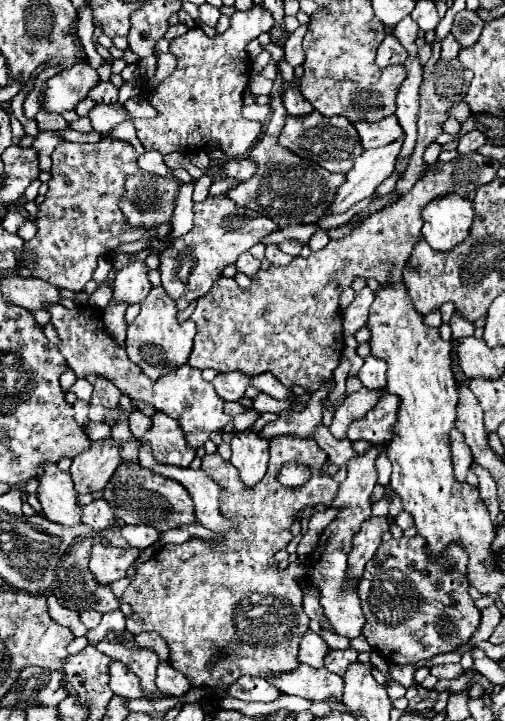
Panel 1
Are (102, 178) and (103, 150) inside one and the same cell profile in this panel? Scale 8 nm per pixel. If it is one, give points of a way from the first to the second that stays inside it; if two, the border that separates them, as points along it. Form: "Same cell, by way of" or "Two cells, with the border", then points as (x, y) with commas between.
Same cell, by way of (102, 164)

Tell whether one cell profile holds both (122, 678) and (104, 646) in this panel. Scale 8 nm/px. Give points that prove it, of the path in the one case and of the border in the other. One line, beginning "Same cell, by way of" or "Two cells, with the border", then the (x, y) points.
Two cells, with the border (112, 658), (123, 661), (129, 667), (129, 670), (132, 670), (133, 674), (138, 676), (146, 697)

